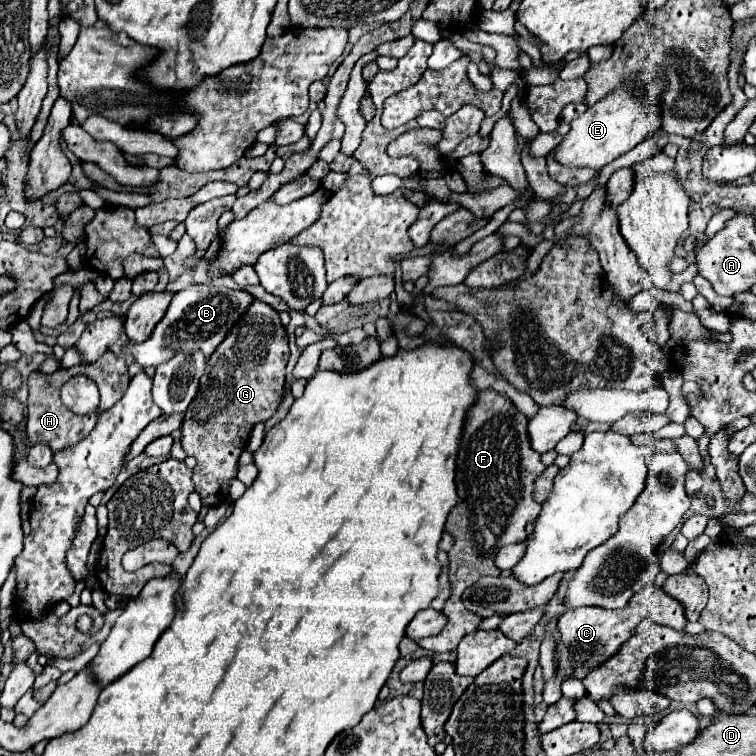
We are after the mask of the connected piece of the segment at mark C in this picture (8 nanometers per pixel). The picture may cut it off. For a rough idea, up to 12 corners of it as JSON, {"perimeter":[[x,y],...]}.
{"perimeter":[[651,583],[623,609],[559,619],[561,675],[583,679],[641,619],[683,631],[685,607]]}

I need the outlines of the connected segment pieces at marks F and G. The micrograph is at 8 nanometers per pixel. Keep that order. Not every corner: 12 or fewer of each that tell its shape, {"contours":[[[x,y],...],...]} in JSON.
{"contours":[[[481,391],[457,457],[447,517],[449,623],[421,639],[453,651],[483,623],[461,595],[501,575],[495,555],[541,513],[527,417]],[[249,307],[181,425],[203,505],[229,499],[253,427],[283,399],[289,339]]]}

